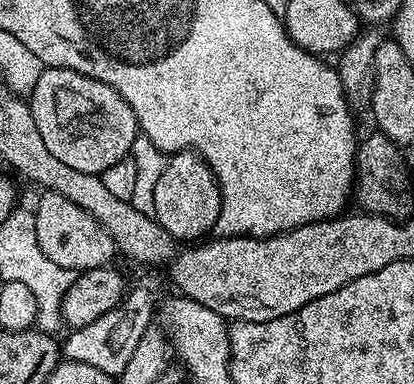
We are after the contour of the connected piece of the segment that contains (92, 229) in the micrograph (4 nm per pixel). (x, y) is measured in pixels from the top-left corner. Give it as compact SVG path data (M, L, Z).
M43 190L38 199L38 207L33 208L36 221L36 241L40 241L40 249L56 265L64 269L81 273L97 267L108 267L115 262L116 248L112 237L80 205L68 201L68 197L60 197L60 193Z

